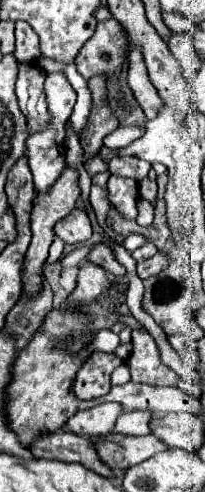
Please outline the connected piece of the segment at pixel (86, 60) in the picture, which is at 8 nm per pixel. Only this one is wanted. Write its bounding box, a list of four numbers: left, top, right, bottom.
[75,17,129,85]

